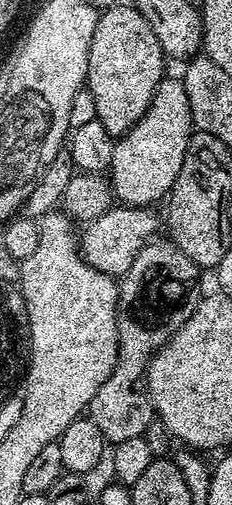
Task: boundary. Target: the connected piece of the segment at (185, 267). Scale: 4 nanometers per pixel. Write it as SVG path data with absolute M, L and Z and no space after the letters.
M158 236L147 242L144 248L140 248L136 260L132 260L132 268L128 268L128 272L121 275L118 282L118 359L112 376L108 376L104 384L100 384L100 392L92 396L88 407L88 417L96 424L96 428L100 428L107 443L141 438L147 433L150 421L155 421L154 404L150 401L146 388L146 370L158 347L186 323L199 301L198 274L200 275L198 265L188 260L188 256L184 256L184 252L180 252L174 242Z

